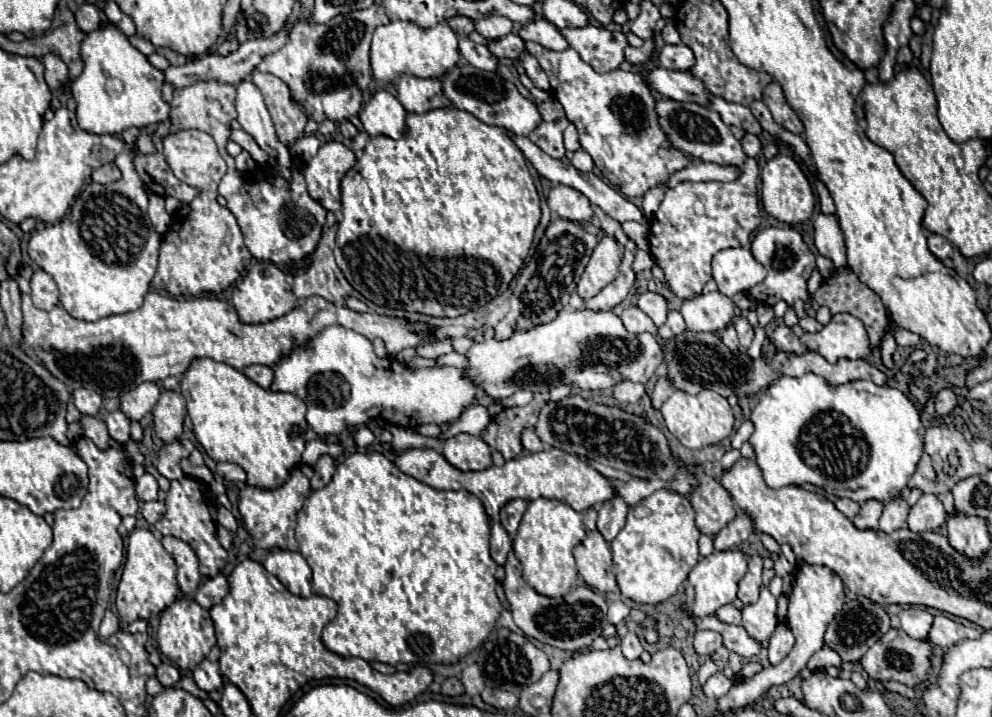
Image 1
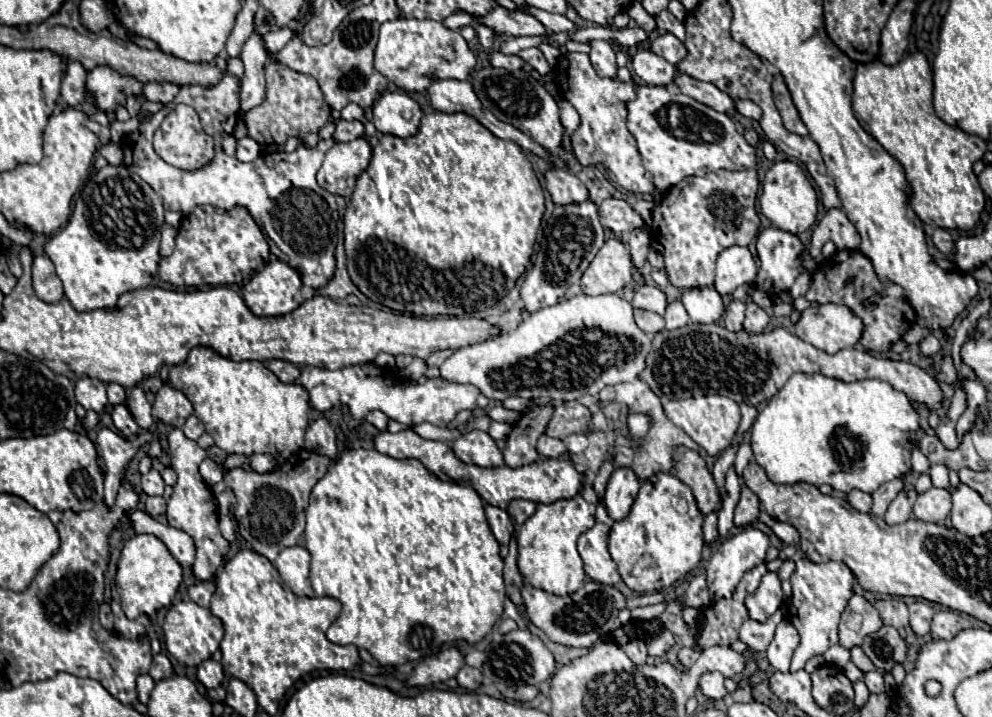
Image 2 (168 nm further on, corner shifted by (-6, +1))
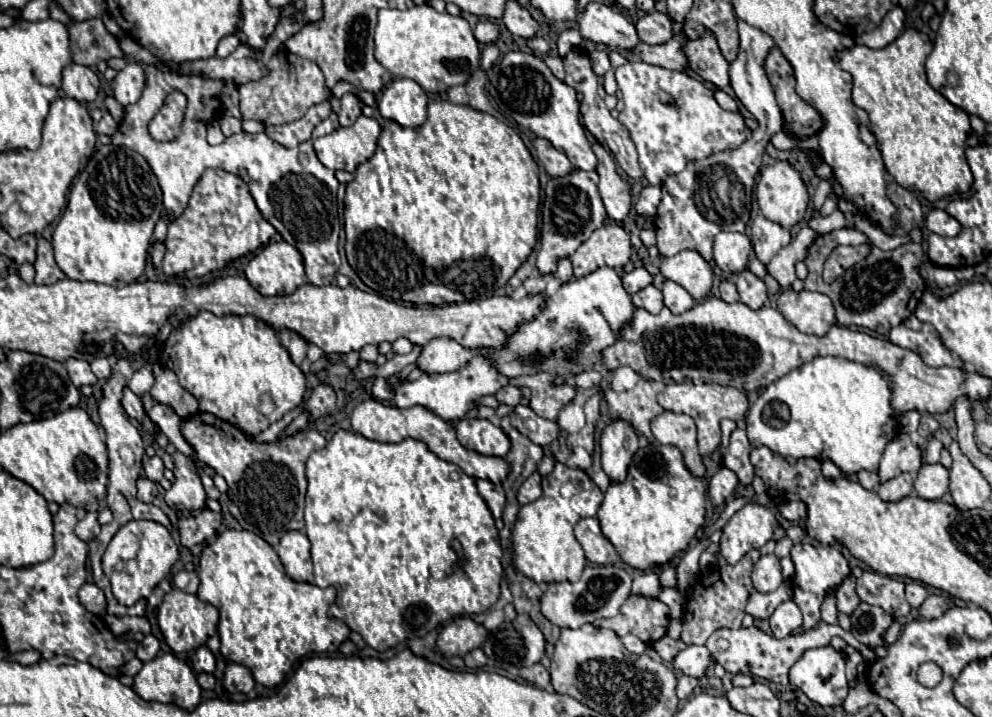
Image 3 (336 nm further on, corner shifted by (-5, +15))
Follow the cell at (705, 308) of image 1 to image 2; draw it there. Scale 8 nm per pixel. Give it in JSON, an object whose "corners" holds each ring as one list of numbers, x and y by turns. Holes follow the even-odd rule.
{"corners":[[692,288,682,292,682,304,692,322,714,324,726,312,722,296,714,288]]}

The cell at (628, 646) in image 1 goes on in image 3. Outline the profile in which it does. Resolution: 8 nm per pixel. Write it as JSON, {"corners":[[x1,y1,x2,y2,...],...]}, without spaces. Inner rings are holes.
{"corners":[[629,634,629,636,623,636,621,640,623,640,625,648,627,648,629,652,633,652,633,654,643,654,643,650,647,648,647,644,645,644,645,642,641,642,641,640,639,640,637,636,633,636,633,634]]}

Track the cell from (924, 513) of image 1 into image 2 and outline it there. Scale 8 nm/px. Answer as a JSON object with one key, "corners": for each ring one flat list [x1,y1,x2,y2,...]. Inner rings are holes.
{"corners":[[930,488,924,494,918,496,914,504,914,516,920,522,932,522,932,524,942,524,946,516,950,514,952,502,950,502,950,492,942,488]]}

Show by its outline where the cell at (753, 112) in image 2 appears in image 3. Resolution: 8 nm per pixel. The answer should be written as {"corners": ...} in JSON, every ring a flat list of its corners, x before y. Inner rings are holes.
{"corners":[[673,20,671,24,673,24,673,34,675,36,679,32,685,36,683,52,687,56,689,70,693,70,705,82,715,84,717,88,729,86,729,74,727,74,729,62,723,58,713,32,705,32,705,34,697,36,697,38,689,38,685,34,685,22]]}

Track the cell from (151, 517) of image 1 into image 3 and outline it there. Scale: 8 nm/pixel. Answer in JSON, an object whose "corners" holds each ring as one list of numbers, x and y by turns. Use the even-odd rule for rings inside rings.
{"corners":[[139,478,137,480,137,498,141,502,153,502,153,498,157,496,157,486,155,482,147,480,147,478]]}

